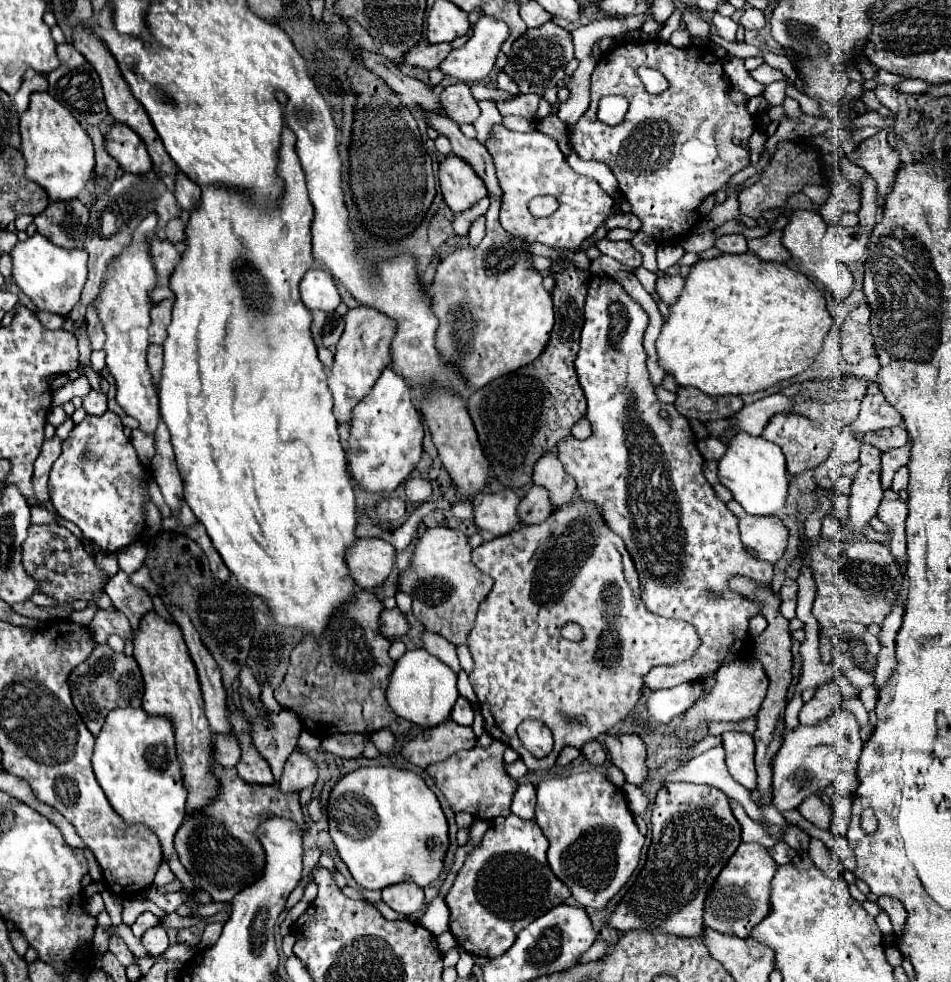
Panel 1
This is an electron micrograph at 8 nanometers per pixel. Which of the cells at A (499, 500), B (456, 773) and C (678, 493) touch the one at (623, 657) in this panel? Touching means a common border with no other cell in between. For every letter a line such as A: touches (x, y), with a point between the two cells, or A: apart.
A: touches (510, 532)
B: touches (501, 741)
C: touches (671, 618)

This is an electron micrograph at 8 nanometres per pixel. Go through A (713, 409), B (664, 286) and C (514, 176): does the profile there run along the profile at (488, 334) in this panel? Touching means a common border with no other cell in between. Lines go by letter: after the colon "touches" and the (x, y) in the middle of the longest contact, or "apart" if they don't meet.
A: apart
B: apart
C: touches (511, 233)

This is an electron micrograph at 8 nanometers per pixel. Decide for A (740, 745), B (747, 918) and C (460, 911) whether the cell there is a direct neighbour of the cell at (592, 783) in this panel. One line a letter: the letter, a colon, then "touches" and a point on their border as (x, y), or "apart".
A: apart
B: apart
C: touches (547, 859)

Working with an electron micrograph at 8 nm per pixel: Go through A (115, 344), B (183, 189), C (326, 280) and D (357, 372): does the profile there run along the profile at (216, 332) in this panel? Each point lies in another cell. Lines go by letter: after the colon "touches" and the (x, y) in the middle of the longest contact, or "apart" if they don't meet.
A: touches (158, 402)
B: touches (199, 200)
C: touches (299, 293)
D: touches (332, 400)

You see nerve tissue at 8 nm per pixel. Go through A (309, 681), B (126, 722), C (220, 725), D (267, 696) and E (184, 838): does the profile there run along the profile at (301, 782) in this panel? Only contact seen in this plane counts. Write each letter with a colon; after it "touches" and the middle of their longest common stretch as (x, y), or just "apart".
A: apart
B: apart
C: apart
D: apart
E: touches (285, 792)

